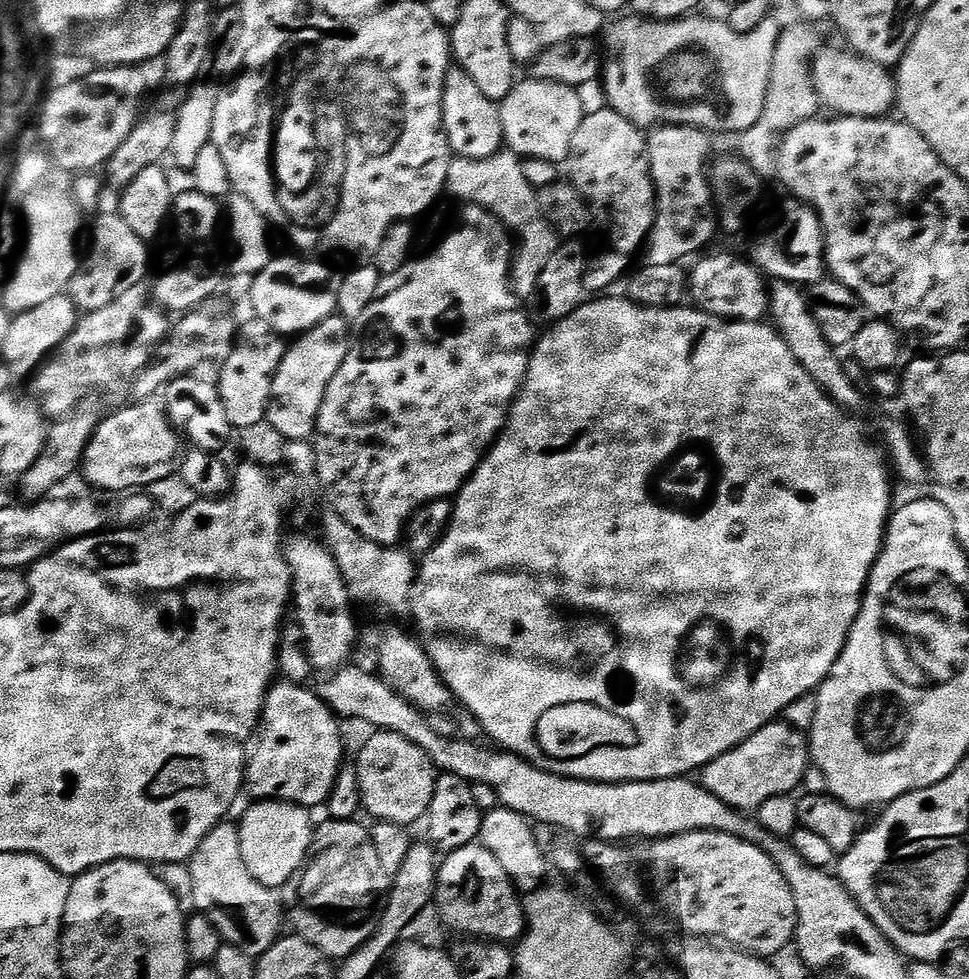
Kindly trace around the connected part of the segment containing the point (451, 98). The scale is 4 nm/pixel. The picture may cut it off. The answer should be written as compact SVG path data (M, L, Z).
M458 66L448 69L446 86L442 92L442 122L453 153L462 158L490 158L505 147L500 105L486 98L481 88Z

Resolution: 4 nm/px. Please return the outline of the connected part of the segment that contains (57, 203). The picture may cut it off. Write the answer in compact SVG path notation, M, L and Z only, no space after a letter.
M39 190L28 195L28 221L32 224L32 241L28 244L28 260L24 260L23 266L17 268L11 273L10 279L7 281L5 286L5 292L3 297L8 300L6 301L6 307L9 312L13 314L19 314L26 308L33 308L34 306L42 306L42 302L50 302L50 298L55 296L65 295L68 283L74 278L76 269L80 267L82 260L78 255L76 257L76 239L80 236L80 215L82 215L82 209L79 204L76 203L75 199L71 195L68 196L64 192L48 192L49 190Z

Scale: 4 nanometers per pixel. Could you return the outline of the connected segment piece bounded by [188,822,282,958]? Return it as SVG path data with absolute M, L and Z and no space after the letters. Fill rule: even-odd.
M221 822L202 838L202 846L193 854L188 869L194 878L194 902L196 903L196 912L201 916L210 918L214 926L220 932L221 937L227 943L241 948L248 956L259 958L268 952L281 939L280 916L282 920L282 904L276 901L277 893L271 888L262 886L254 874L250 874L246 862L242 862L242 838L240 829L235 823Z

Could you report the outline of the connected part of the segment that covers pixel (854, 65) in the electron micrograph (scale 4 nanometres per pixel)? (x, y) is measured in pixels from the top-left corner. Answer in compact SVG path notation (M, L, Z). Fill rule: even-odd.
M821 47L812 57L812 81L821 105L836 116L879 120L896 108L896 77L878 62L870 62L851 50Z

